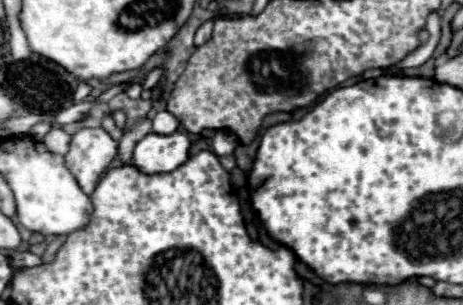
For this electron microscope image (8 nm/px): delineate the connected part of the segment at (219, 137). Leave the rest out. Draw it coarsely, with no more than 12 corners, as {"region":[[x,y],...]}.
{"region":[[230,130],[216,132],[212,148],[218,156],[232,154],[238,138]]}

